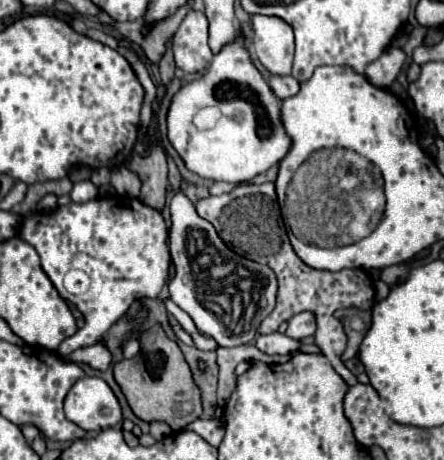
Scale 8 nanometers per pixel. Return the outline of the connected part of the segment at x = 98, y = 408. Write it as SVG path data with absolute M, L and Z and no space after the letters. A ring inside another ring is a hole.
M83 377L65 397L65 415L85 431L103 431L121 421L121 405L103 379Z

